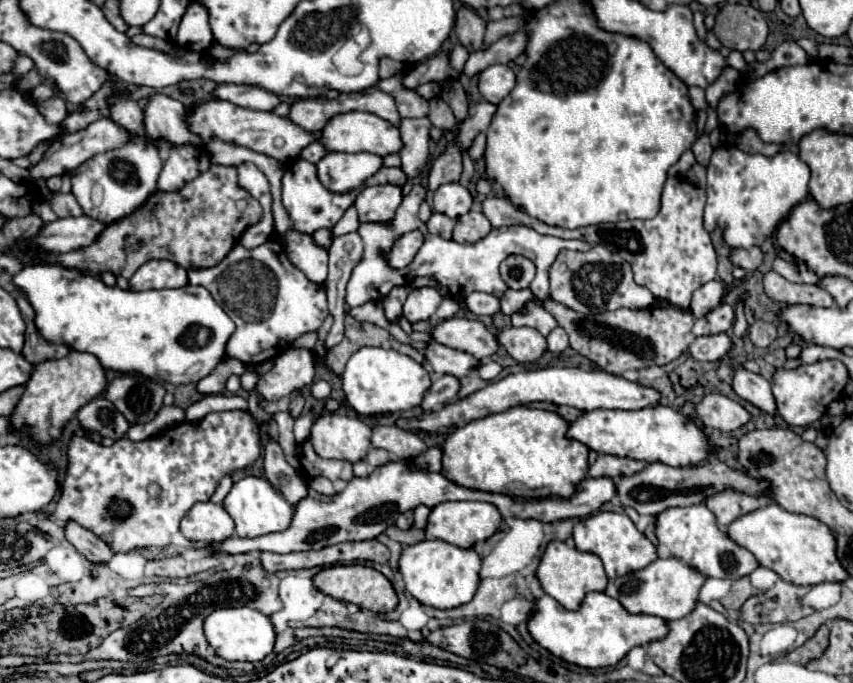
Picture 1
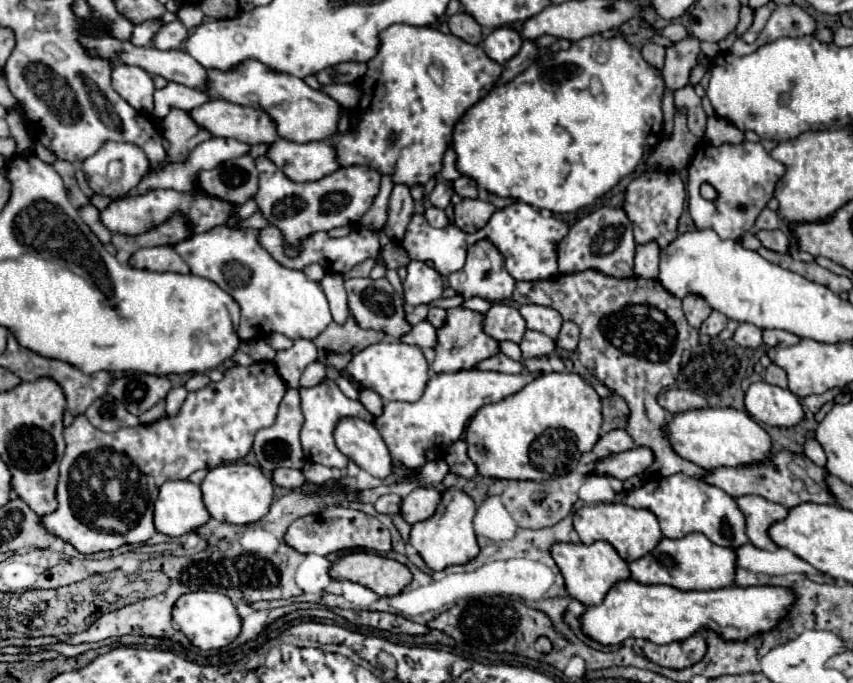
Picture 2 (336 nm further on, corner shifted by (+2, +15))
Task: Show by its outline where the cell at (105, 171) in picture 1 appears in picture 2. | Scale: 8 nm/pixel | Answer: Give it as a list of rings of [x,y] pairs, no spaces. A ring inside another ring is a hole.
[[[105,142],[93,156],[89,156],[83,162],[83,172],[87,176],[89,188],[95,194],[109,196],[109,198],[127,196],[133,188],[137,188],[137,184],[143,180],[143,176],[147,176],[149,170],[151,168],[145,152],[129,142]]]

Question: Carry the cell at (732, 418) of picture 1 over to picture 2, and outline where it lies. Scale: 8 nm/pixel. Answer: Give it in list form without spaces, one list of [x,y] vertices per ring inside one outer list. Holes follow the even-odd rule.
[[[667,390],[659,396],[659,404],[669,412],[685,412],[689,408],[707,408],[707,400],[691,390]]]

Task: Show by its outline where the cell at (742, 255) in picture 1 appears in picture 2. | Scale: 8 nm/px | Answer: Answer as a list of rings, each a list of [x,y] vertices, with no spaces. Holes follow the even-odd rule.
[[[781,228],[777,230],[757,230],[755,236],[761,240],[761,244],[773,252],[787,252],[789,248],[789,236]]]

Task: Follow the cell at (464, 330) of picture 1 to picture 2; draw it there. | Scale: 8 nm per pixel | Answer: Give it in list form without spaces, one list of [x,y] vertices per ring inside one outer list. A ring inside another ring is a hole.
[[[493,304],[487,314],[483,314],[483,330],[493,340],[521,342],[527,326],[519,316],[519,310],[507,304]]]

